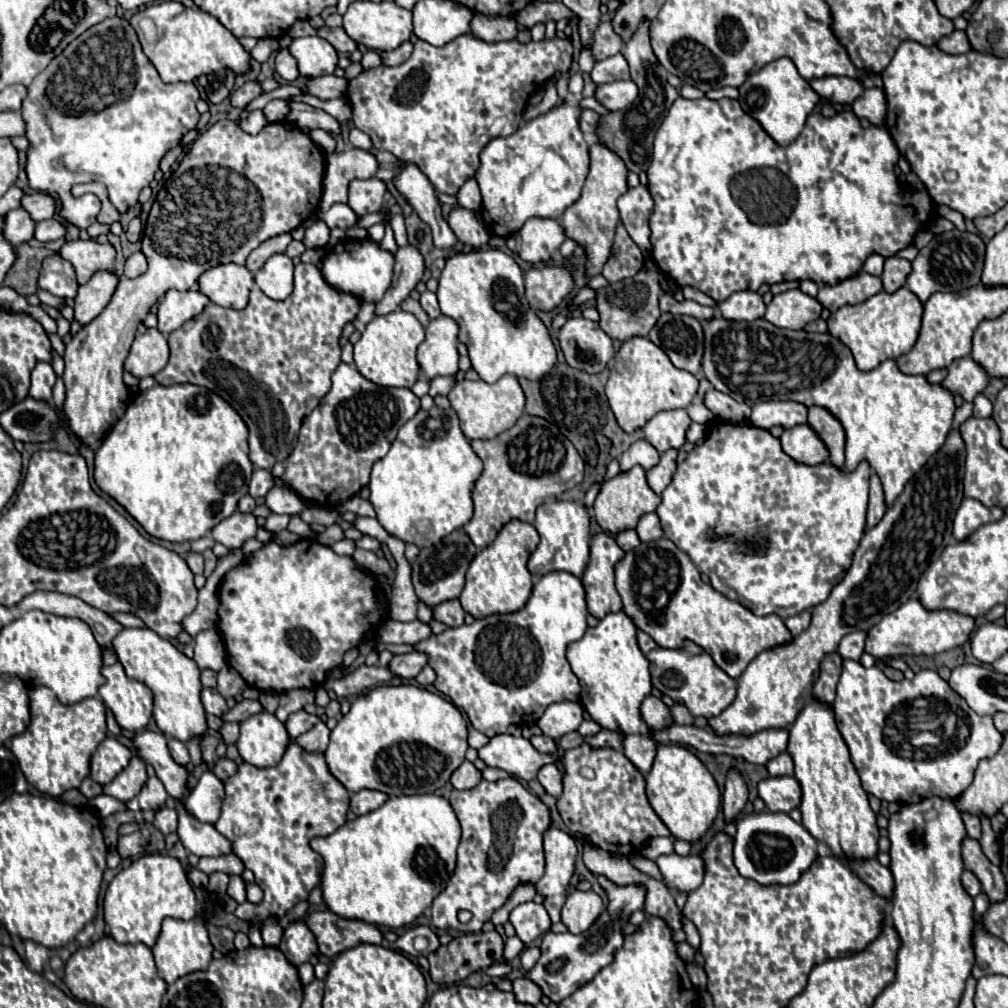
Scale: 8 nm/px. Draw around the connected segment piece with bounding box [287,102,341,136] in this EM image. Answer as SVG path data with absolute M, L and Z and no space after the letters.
M291 102L291 114L287 116L287 122L293 126L309 128L309 130L321 128L333 136L341 132L339 122L331 114L327 114L325 110L317 110L309 104L303 104L303 102Z

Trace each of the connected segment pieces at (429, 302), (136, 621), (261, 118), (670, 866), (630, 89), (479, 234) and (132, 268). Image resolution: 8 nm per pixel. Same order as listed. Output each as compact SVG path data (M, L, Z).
M434 292L421 293L419 302L421 302L423 310L429 314L429 318L437 318L437 316L441 316L441 310L439 310L439 304L437 304L437 296Z
M111 614L113 620L117 620L119 624L127 626L127 628L135 628L135 626L145 626L141 618L135 618L133 614Z
M253 110L253 112L249 112L249 116L247 116L245 120L241 120L239 124L241 124L241 128L243 128L247 134L257 134L257 132L259 132L263 126L267 126L269 122L267 122L263 110Z
M659 856L657 866L665 878L665 884L671 890L685 890L691 892L701 886L703 876L705 876L705 862L701 856Z
M633 80L603 84L603 86L597 86L597 92L595 92L595 98L613 112L625 110L627 106L631 106L637 96L639 96L639 88Z
M459 206L459 208L451 210L447 222L449 222L451 230L455 232L457 240L463 242L465 246L471 246L471 248L487 246L491 234L487 232L485 224L475 218L475 214L471 210Z
M135 252L127 258L127 264L125 264L125 276L127 278L137 278L141 276L143 272L147 272L147 258L143 252Z

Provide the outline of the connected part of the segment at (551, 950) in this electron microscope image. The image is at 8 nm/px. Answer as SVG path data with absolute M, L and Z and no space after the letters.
M599 876L599 884L605 888L609 896L609 906L607 910L599 916L599 920L583 934L575 936L571 932L565 934L555 934L547 932L541 940L541 958L539 962L527 972L527 978L541 986L541 992L555 1004L559 1004L563 998L571 996L575 990L585 986L595 978L595 974L605 968L613 960L613 952L623 944L623 934L621 926L623 922L627 924L627 918L633 910L643 908L643 898L645 890L639 886L617 886L609 882L605 876Z

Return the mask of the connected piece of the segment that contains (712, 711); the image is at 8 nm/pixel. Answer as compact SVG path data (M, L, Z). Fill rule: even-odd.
M687 642L683 650L667 650L667 648L655 648L647 654L647 660L651 664L651 682L653 686L673 698L677 704L685 704L693 716L717 716L723 712L735 698L735 680L729 678L715 662L703 654L695 644Z

